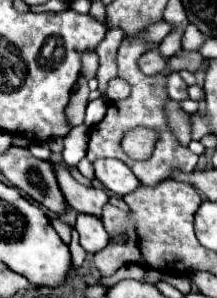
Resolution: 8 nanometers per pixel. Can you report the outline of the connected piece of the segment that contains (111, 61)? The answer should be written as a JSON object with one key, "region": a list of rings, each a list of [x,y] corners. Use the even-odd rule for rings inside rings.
{"region":[[[112,29],[106,33],[106,37],[102,39],[102,43],[96,47],[96,53],[100,57],[100,69],[98,69],[98,91],[102,93],[102,97],[106,97],[106,89],[108,89],[108,81],[118,77],[116,71],[116,55],[118,55],[118,47],[122,43],[124,35],[120,29]]]}

